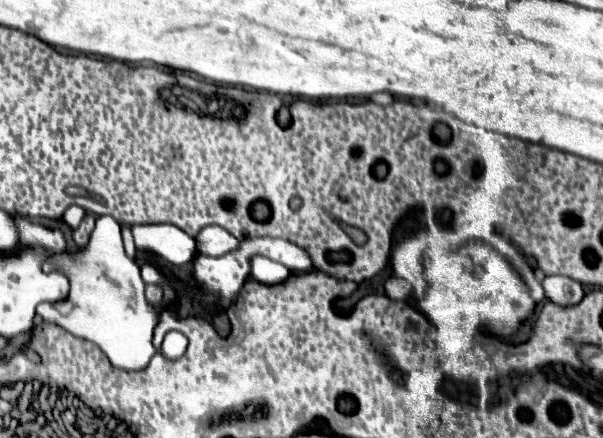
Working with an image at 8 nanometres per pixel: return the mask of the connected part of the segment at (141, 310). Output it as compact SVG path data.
M99 216L89 242L77 252L61 252L43 264L43 272L61 272L71 284L65 300L37 306L37 316L45 322L59 324L67 332L97 344L111 364L123 370L141 370L149 364L155 348L151 344L153 328L165 304L149 304L139 266L127 258L121 240L121 226L113 216Z

